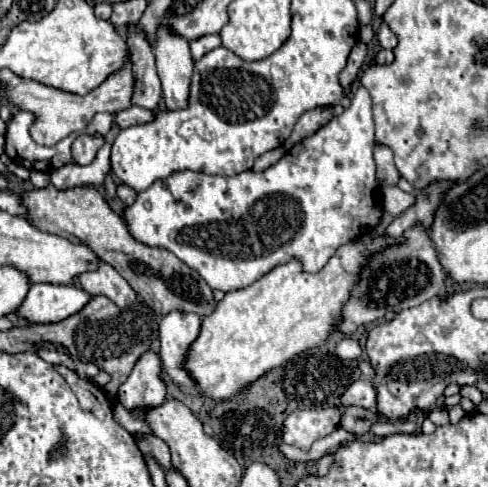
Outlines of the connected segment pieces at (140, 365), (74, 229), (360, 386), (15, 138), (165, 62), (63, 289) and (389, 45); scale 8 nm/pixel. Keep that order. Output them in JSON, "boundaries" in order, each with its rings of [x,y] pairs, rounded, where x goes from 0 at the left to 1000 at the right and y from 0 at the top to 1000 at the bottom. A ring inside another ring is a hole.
{"boundaries":[[[[301,721],[273,754],[260,782],[244,795],[244,828],[281,860],[297,860],[293,840],[326,836],[338,823],[338,791],[330,782],[330,737]]],[[[109,380],[92,388],[68,388],[47,396],[47,417],[55,425],[59,454],[96,478],[141,491],[145,499],[178,503],[203,532],[219,536],[240,552],[240,561],[289,606],[289,614],[322,643],[338,647],[355,634],[395,639],[416,647],[436,643],[441,618],[432,589],[408,569],[404,556],[383,548],[367,528],[334,507],[305,507],[285,499],[260,470],[248,441],[223,429],[219,413],[195,384],[150,384],[137,392],[117,392]]],[[[727,782],[703,811],[699,828],[707,836],[715,832],[732,832],[732,836],[748,836],[748,840],[768,840],[773,828],[773,803],[768,791],[760,782]]],[[[39,228],[23,240],[10,273],[10,285],[14,285],[10,314],[31,335],[64,351],[113,351],[121,343],[154,335],[145,318],[145,294],[162,281],[162,273],[145,273],[141,281],[125,285],[109,302],[88,302],[88,298],[76,298],[59,277],[59,261],[68,257],[68,248],[72,248],[72,236],[59,228]]],[[[326,60],[318,84],[318,117],[342,224],[359,228],[383,220],[383,195],[395,154],[387,88],[375,76],[355,72],[346,60]]],[[[64,585],[51,618],[39,630],[39,647],[68,663],[129,659],[154,639],[166,639],[182,622],[186,606],[154,585]]],[[[781,47],[773,76],[777,76],[777,88],[781,88],[785,101],[809,101],[814,88],[818,88],[818,84],[809,80],[809,68],[801,64],[801,55],[793,55],[793,47]]]]}

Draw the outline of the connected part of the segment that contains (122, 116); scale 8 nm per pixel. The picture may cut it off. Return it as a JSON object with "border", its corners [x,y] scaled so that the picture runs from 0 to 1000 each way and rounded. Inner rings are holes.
{"border":[[[268,216],[264,224],[252,224],[252,228],[244,228],[244,232],[236,236],[236,253],[240,253],[248,265],[273,261],[273,257],[309,253],[309,244],[318,244],[314,228],[293,224],[293,220],[281,220],[281,216]]]}

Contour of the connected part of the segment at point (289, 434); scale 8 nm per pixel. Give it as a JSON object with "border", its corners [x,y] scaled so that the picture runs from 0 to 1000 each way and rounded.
{"border":[[[666,836],[650,844],[600,844],[580,864],[580,906],[629,926],[650,901],[670,897],[691,881],[699,836]]]}

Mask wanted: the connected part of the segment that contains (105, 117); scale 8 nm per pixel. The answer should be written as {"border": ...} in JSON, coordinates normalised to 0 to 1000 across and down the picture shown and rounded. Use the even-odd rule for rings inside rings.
{"border":[[[199,232],[191,253],[182,257],[182,273],[203,273],[203,277],[219,277],[223,265],[232,257],[232,236],[227,232]]]}

